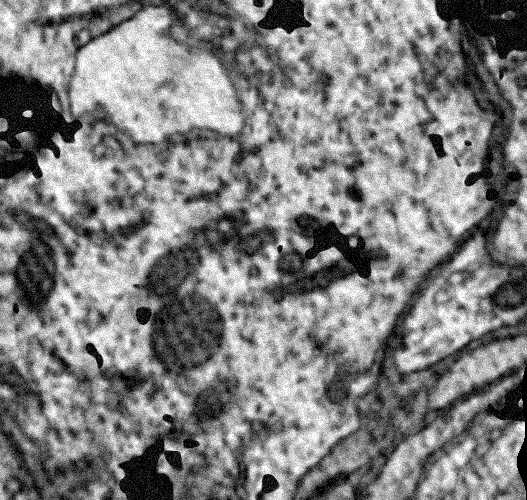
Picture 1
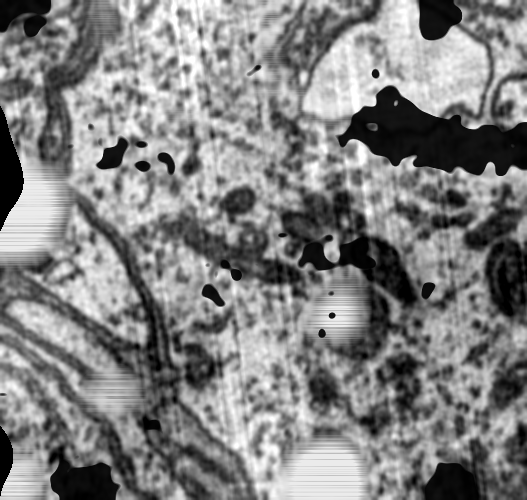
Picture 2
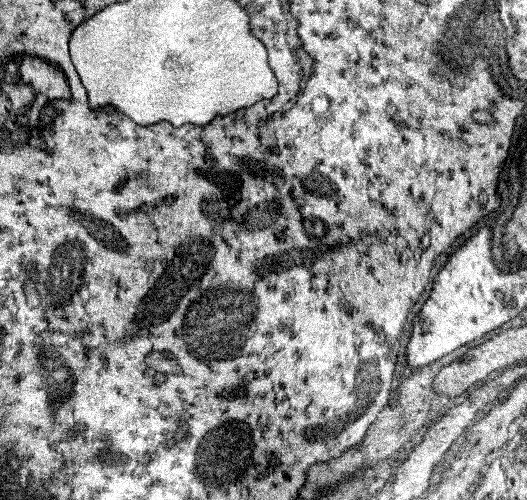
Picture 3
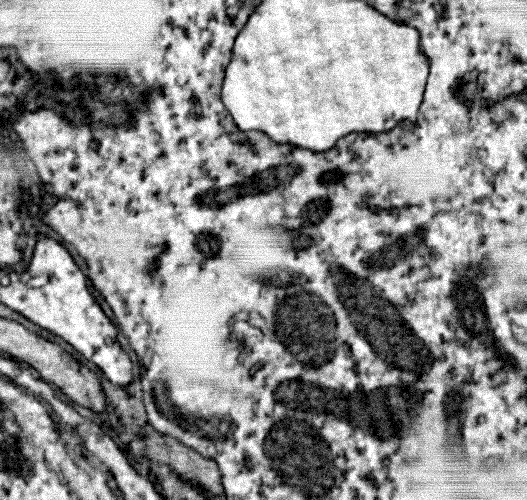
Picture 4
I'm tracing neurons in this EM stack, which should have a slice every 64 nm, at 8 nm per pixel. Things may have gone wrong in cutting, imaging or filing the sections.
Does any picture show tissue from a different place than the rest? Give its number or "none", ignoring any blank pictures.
none

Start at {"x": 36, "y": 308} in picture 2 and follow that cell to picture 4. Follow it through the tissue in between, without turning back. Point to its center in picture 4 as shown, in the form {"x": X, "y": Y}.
{"x": 76, "y": 382}

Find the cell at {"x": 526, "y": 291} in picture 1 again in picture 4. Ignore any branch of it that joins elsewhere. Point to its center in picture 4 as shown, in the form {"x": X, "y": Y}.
{"x": 64, "y": 307}

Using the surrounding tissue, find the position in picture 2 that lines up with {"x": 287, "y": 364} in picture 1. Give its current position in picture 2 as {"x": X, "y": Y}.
{"x": 249, "y": 341}

